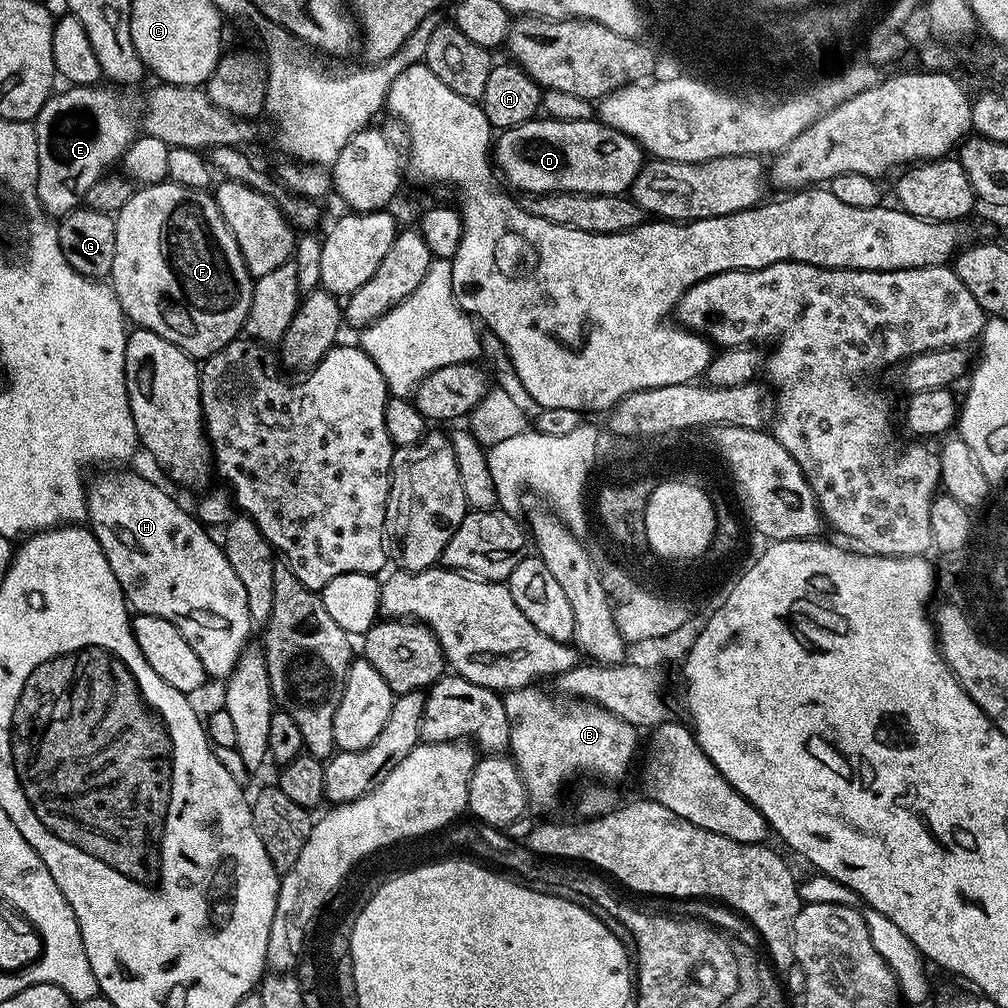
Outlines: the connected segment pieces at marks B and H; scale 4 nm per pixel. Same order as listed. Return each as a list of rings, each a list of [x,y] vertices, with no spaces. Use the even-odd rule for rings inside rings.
[[[531,684],[509,689],[503,695],[507,705],[508,750],[520,771],[531,809],[552,810],[564,782],[578,772],[594,772],[608,780],[620,777],[636,752],[640,734],[632,724],[591,702],[575,701],[574,707],[558,705],[536,687]],[[548,716],[556,716],[561,728],[544,728]]]
[[[106,470],[102,476],[96,481],[89,483],[86,488],[88,497],[88,514],[87,523],[90,525],[92,532],[98,538],[98,542],[102,546],[102,550],[106,554],[106,562],[110,562],[110,570],[114,570],[114,578],[118,578],[118,582],[124,591],[124,599],[137,613],[146,616],[157,616],[158,618],[166,618],[166,622],[174,625],[180,633],[186,638],[186,642],[190,642],[190,646],[194,649],[194,654],[198,654],[198,658],[202,661],[205,677],[221,676],[227,678],[236,671],[236,663],[238,658],[244,653],[246,645],[249,643],[248,630],[253,629],[253,622],[248,613],[246,606],[246,589],[242,587],[242,581],[239,580],[238,574],[234,574],[234,566],[230,566],[230,562],[226,558],[223,547],[219,543],[212,541],[212,536],[207,527],[196,519],[191,511],[188,512],[171,496],[168,492],[163,492],[158,485],[152,480],[147,480],[144,476],[139,476],[136,472],[116,472],[120,470]]]

